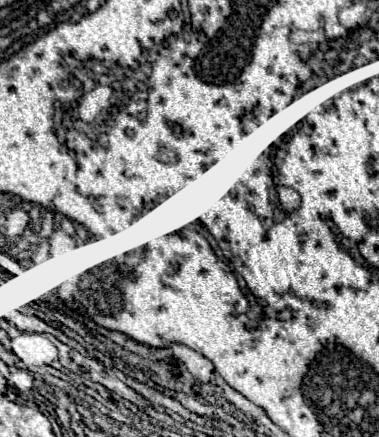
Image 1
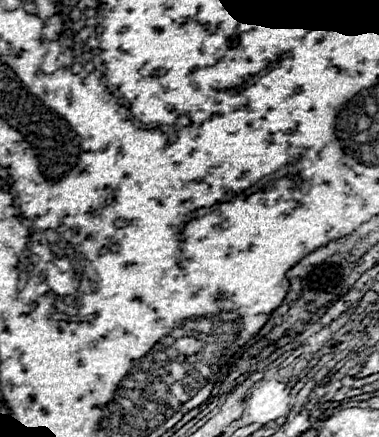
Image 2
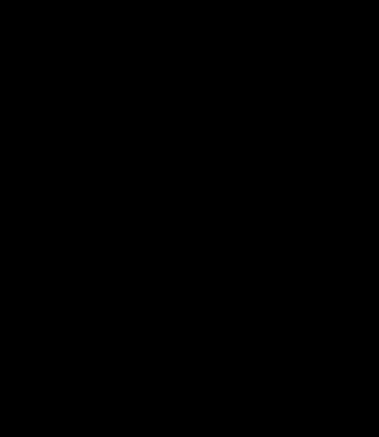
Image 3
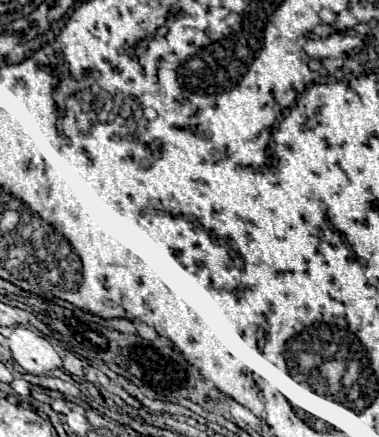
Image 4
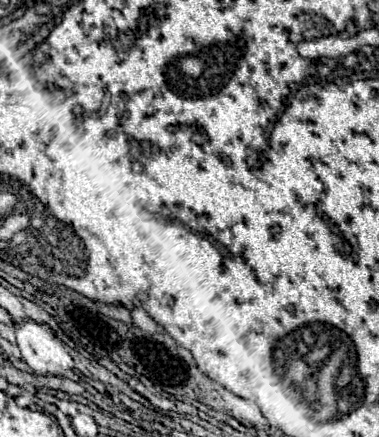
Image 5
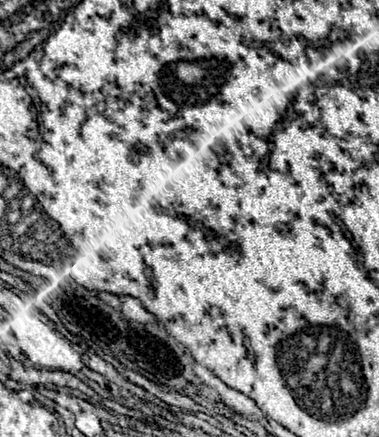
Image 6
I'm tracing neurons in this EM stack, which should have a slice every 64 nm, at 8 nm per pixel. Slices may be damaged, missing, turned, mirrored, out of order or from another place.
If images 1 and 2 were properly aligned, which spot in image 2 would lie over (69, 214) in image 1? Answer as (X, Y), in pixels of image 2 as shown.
(161, 332)

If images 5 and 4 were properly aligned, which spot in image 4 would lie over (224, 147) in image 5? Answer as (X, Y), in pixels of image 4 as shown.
(230, 147)

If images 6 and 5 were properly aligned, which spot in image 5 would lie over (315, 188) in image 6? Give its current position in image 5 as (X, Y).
(308, 186)

